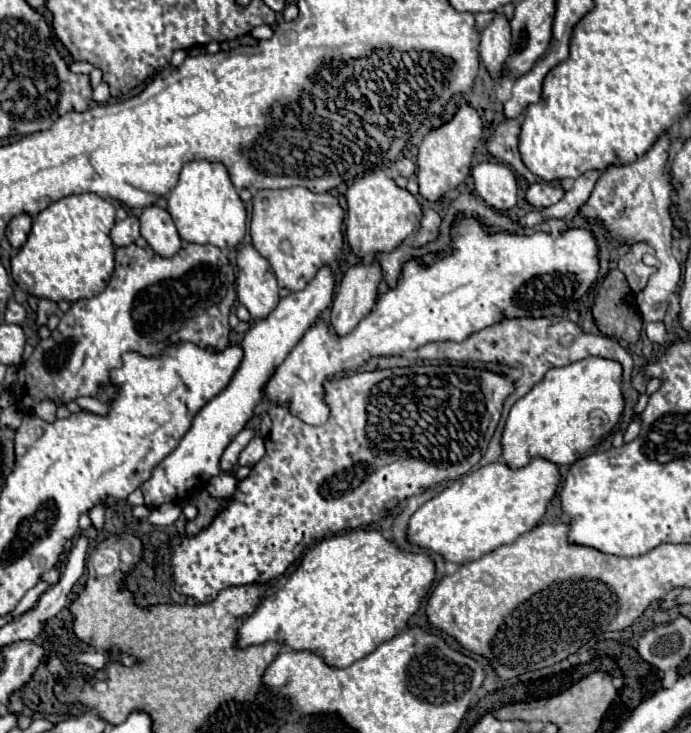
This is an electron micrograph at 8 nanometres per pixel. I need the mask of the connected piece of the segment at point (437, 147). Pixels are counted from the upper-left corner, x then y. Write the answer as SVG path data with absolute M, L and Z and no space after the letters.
M463 103L457 107L455 115L447 123L431 129L423 137L419 145L419 153L417 153L417 167L419 167L417 181L419 181L419 193L427 201L437 201L445 191L451 191L465 181L465 177L471 171L473 151L481 135L483 135L483 123L479 113L475 111L475 107Z

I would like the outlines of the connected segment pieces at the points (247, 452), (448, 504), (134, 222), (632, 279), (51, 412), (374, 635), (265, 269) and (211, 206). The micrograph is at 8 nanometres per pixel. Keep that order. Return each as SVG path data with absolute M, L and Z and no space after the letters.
M253 437L249 441L249 445L241 451L239 455L239 465L247 465L247 467L253 467L261 457L265 455L265 443L261 437Z
M535 457L525 467L519 467L519 469L509 467L505 461L495 461L495 463L483 465L475 471L459 477L455 483L451 483L437 497L427 501L411 517L409 531L407 531L409 541L419 547L441 553L447 561L463 563L463 561L479 559L485 553L491 553L501 545L515 543L517 537L531 531L543 519L547 505L555 497L559 485L561 485L561 469L557 463L547 461L545 457Z
M129 215L123 221L117 221L115 227L111 229L111 239L115 247L127 247L135 243L137 237L139 237L139 219L135 215Z
M635 243L629 247L629 251L619 259L617 269L627 277L627 283L631 287L633 293L643 291L643 287L649 281L649 275L654 272L653 266L647 266L643 263L643 255L645 253L653 253L654 249L647 243Z
M45 399L33 411L35 411L35 415L39 415L45 421L55 421L55 409L57 409L57 405L51 399Z
M355 529L355 531L339 533L339 535L333 535L333 537L329 537L329 539L319 541L317 545L313 545L313 547L305 553L301 565L295 569L295 573L291 575L291 579L289 579L281 589L277 589L275 593L267 595L267 597L261 601L261 605L257 607L257 611L255 611L251 617L247 617L245 623L241 625L237 645L239 645L239 647L249 647L249 645L265 643L265 641L281 641L283 645L289 645L289 647L295 649L295 651L309 649L309 651L319 653L319 655L325 657L325 661L327 661L329 665L347 667L347 665L355 663L357 659L361 659L361 657L369 655L371 651L375 651L383 641L393 639L393 637L397 635L397 631L403 631L403 629L407 627L407 621L411 619L411 615L421 607L421 599L427 595L427 591L429 591L429 587L433 585L433 581L435 581L435 561L433 561L429 555L403 551L395 541L385 539L379 529Z
M243 245L237 253L237 269L239 303L247 307L253 319L267 317L279 303L279 287L269 261L253 245Z
M189 161L181 169L179 183L167 199L167 211L173 217L177 231L187 243L209 243L219 249L235 249L247 231L247 211L231 183L229 171L223 163Z

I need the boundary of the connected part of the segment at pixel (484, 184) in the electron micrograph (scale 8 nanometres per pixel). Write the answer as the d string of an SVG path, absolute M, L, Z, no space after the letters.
M485 161L471 171L475 191L483 197L489 207L499 211L513 209L517 203L517 183L513 171L503 163Z

